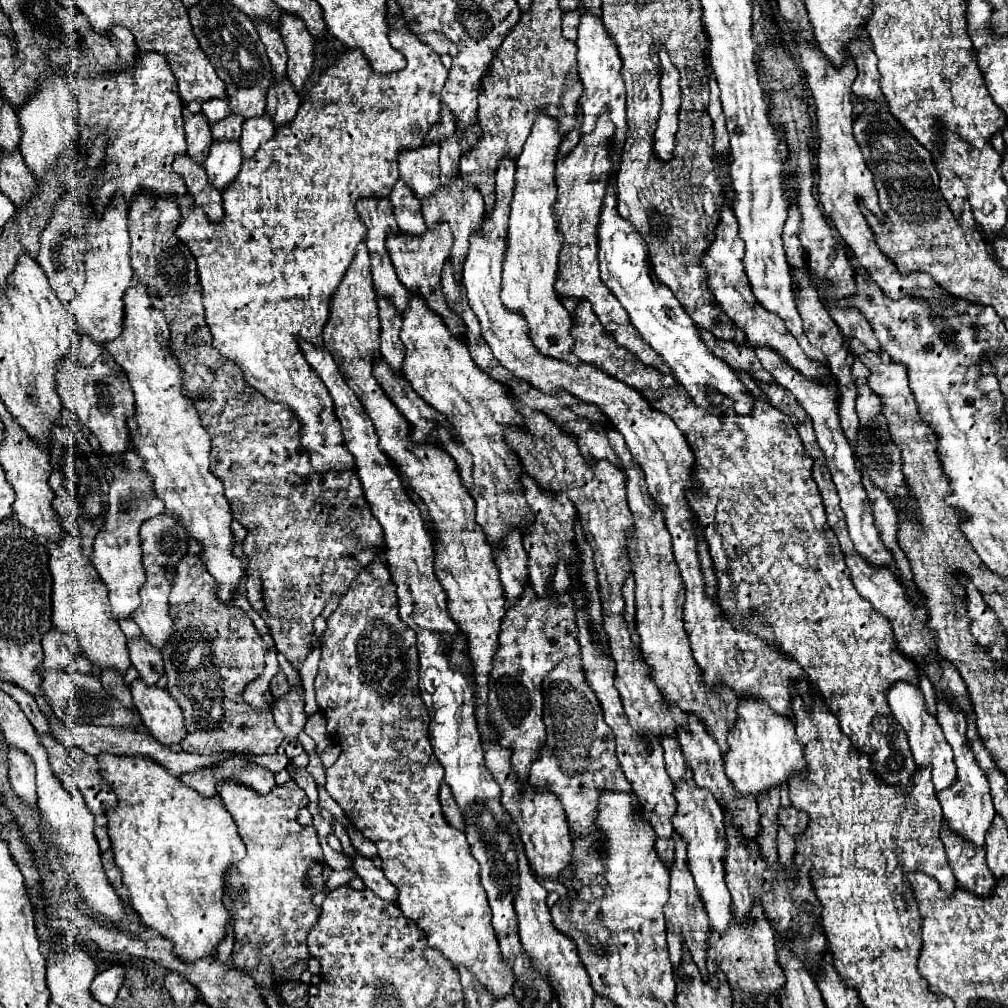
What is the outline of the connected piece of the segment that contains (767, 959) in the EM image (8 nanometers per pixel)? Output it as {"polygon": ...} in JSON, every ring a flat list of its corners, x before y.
{"polygon":[[759,915,759,923,755,923,755,931,751,931,751,935,747,935,747,931,743,931,743,927,739,927,739,919,731,919,731,927,727,929,727,935,719,935,715,931,711,931,709,937,709,949,707,949,706,966,708,972,712,973,712,966,708,964,717,963,717,969,721,969,731,987,741,989,741,991,769,991,773,995,777,995,777,989,783,987,785,977,783,971,777,963,777,955,775,955,775,931,771,931,771,927,767,927,767,919,763,919,763,915]]}

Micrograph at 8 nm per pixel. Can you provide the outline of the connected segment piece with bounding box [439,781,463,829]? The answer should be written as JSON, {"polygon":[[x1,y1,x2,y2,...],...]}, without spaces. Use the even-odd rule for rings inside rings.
{"polygon":[[443,781,441,783,441,807,443,807,443,813,445,813,445,817,447,817,447,821,453,825,453,827,457,827,457,829,463,829,463,817,459,815,459,805,455,803,455,799,453,799,453,795,451,795,451,789,447,787,447,783]]}

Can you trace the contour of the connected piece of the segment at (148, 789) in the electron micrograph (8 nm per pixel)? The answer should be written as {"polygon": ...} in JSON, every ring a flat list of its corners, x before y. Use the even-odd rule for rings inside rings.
{"polygon":[[99,755,97,763,99,763,99,769,101,769,103,781,117,795,117,805,109,807,105,815,107,815,107,829,109,829,109,837,111,837,111,845,113,845,113,853,115,853,115,863,117,863,117,867,123,873,123,885,131,893,131,905,133,905,133,909,141,915,141,921,147,927,159,931,163,937,167,937,167,939,171,939,175,943,175,955,181,957,183,963,195,963,197,959,213,955,215,949,217,949,217,943,225,935,225,925,231,921,231,915,223,907,223,901,221,901,221,897,223,897,223,885,225,885,223,873,225,873,225,869,229,865,235,865,235,863,239,863,245,857,245,843,241,841,241,837,237,833,237,825,231,819,229,811,223,807,223,803,221,803,219,797,203,797,203,795,199,795,195,789,183,785,177,777,173,777,171,773,167,773,159,763,153,763,153,759,147,759,147,757,125,757,125,755]]}

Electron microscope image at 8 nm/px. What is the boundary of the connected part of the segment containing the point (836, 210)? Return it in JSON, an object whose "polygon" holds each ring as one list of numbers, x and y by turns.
{"polygon":[[797,41,797,49,801,53,801,67,807,73,807,85,813,93,815,99,815,109,817,109,817,131,819,131,819,153,817,153,817,173,819,173,819,183,817,183,817,193,819,201,823,205,825,215,833,221,837,227,841,239,851,247,857,263,869,273,869,277,881,287,881,291,891,297,899,299,903,295,923,295,923,299,933,299,939,305,951,305,953,297,939,289,939,283,931,279,927,273,911,273,911,275,901,275,897,273,897,267,887,259,873,237,873,231,867,225,865,215,859,209,859,201,865,203,865,207,883,219,883,211,877,203,877,189,873,183,873,173,867,169,861,149,853,137,851,125,853,125,853,105,851,105,851,85,857,77,857,67,855,63,845,63,843,69,835,69,829,59,821,53,821,49,811,49,805,41]]}

